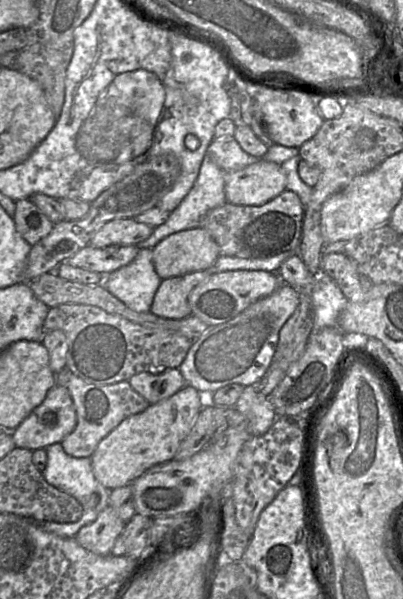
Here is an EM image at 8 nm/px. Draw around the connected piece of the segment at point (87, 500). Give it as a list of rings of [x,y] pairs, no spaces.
[[[54,443],[46,448],[47,465],[42,472],[44,479],[57,489],[76,498],[82,506],[81,517],[75,523],[41,523],[43,528],[61,537],[75,537],[83,526],[93,523],[108,506],[110,490],[106,489],[94,476],[91,458],[75,458],[64,451],[61,443]]]

